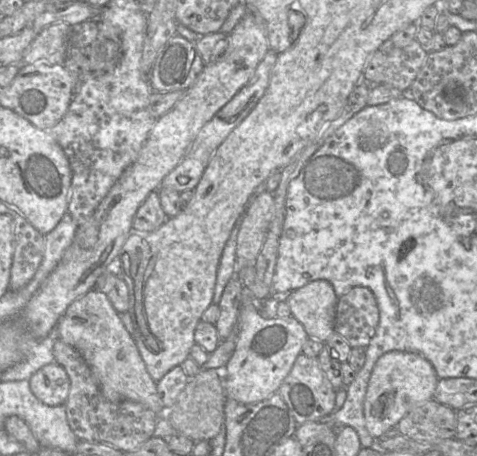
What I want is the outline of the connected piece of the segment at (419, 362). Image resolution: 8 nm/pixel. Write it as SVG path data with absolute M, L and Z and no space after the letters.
M391 351L375 363L364 400L364 417L370 435L378 439L393 429L418 404L431 400L439 377L425 357L412 351Z

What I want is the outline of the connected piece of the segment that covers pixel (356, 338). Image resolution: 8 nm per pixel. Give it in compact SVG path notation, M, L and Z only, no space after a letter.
M353 287L338 297L334 330L344 337L352 348L366 348L379 321L378 300L369 288Z

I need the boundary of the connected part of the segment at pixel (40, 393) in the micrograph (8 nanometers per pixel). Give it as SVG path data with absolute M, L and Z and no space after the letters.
M55 361L44 365L29 378L35 397L48 406L64 405L70 389L65 369Z

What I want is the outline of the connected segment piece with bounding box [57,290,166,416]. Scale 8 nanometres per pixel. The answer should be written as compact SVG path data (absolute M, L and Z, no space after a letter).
M91 290L74 300L57 324L57 338L83 356L108 400L139 402L159 416L166 413L157 392L157 382L148 373L132 334L125 329L105 293Z

